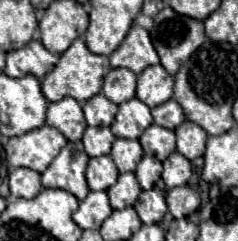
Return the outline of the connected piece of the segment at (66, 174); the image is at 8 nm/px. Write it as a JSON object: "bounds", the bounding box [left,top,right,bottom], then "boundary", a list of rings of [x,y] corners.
{"bounds":[42,142,88,200],"boundary":[[[68,142],[42,174],[42,186],[62,188],[74,194],[78,200],[84,200],[88,194],[88,184],[84,178],[86,164],[88,154],[84,152],[82,142]]]}

